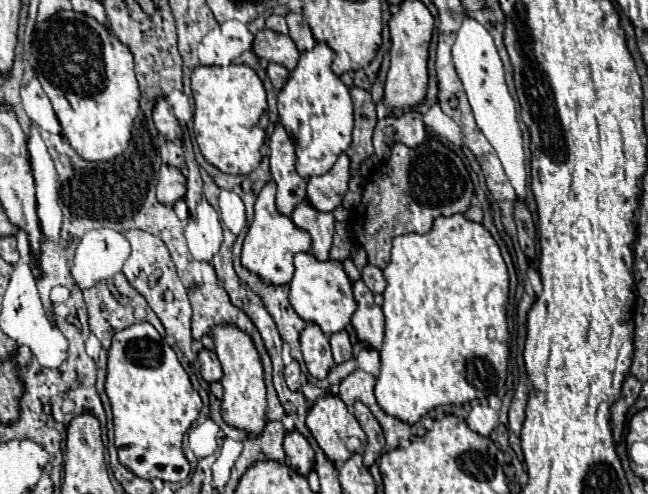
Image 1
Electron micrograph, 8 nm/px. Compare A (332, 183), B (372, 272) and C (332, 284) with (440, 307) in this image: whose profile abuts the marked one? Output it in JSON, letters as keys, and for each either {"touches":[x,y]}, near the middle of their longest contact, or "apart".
{"A":"apart","B":{"touches":[385,280]},"C":"apart"}

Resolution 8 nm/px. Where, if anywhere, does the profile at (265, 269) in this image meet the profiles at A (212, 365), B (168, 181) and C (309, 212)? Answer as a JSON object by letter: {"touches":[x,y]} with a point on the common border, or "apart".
{"A":"apart","B":"apart","C":{"touches":[303,229]}}

